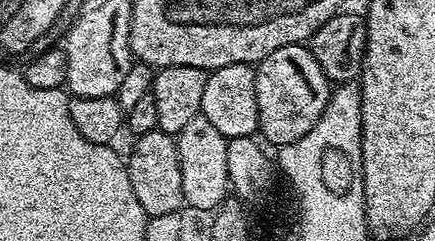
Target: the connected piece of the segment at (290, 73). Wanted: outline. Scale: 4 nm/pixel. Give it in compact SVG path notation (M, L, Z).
M301 43L284 45L276 53L268 53L256 64L256 105L258 131L274 149L300 141L320 121L330 100L332 84L324 69L312 57L309 46Z

